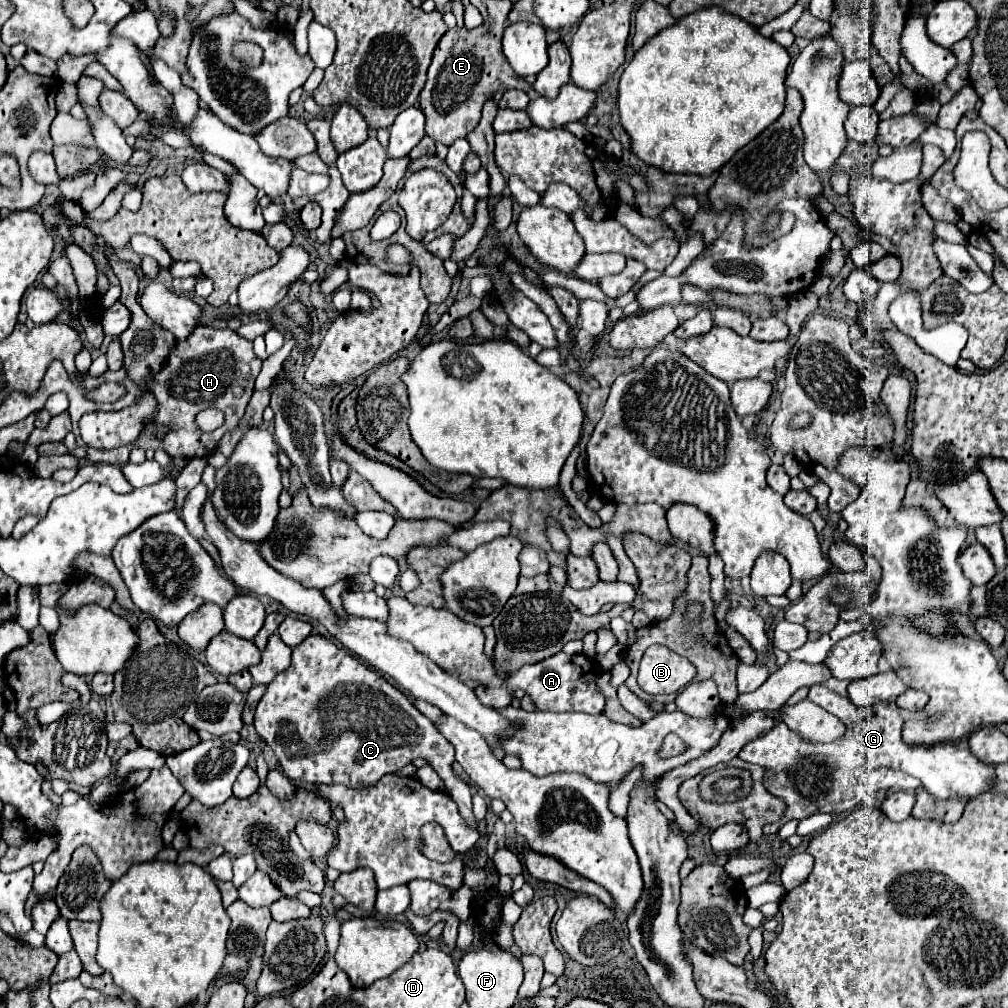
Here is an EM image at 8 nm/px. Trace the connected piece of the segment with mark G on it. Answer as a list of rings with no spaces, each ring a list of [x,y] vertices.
[[[824,685],[810,687],[810,699],[844,721],[846,733],[842,739],[836,739],[834,743],[812,745],[794,735],[794,731],[790,731],[784,723],[780,723],[778,727],[774,727],[774,731],[748,743],[738,755],[748,763],[764,765],[768,769],[764,779],[766,789],[782,797],[782,801],[786,801],[788,805],[780,823],[766,825],[766,835],[778,833],[778,829],[788,819],[806,819],[808,815],[814,815],[818,811],[852,811],[858,805],[856,795],[852,791],[854,779],[868,769],[900,769],[920,779],[926,791],[940,801],[958,797],[972,801],[978,795],[990,791],[996,783],[996,769],[976,759],[968,747],[960,749],[954,743],[934,747],[908,747],[902,741],[904,717],[894,701],[878,703],[872,709],[864,709],[856,707],[854,703],[850,703],[848,697],[842,697]]]

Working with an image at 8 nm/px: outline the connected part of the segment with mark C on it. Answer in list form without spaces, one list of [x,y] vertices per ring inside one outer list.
[[[310,635],[298,647],[292,649],[290,667],[280,673],[266,689],[260,699],[254,715],[254,727],[258,735],[270,745],[282,765],[282,771],[292,781],[302,783],[326,783],[326,785],[346,785],[350,789],[368,789],[380,781],[386,773],[396,773],[416,757],[424,757],[434,771],[444,779],[446,793],[458,803],[466,823],[478,829],[478,821],[472,815],[472,799],[470,787],[456,779],[452,773],[454,763],[454,747],[442,737],[442,733],[434,727],[434,723],[422,715],[402,691],[390,685],[378,671],[360,663],[354,655],[346,653],[332,639],[324,635]]]

